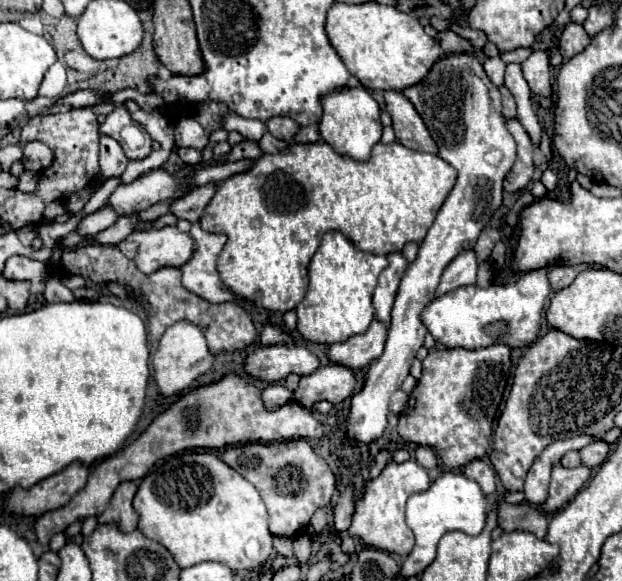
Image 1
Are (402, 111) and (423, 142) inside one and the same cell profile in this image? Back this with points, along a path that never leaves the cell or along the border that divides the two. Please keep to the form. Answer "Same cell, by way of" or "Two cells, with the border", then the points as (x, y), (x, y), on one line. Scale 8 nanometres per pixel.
Same cell, by way of (418, 125)

